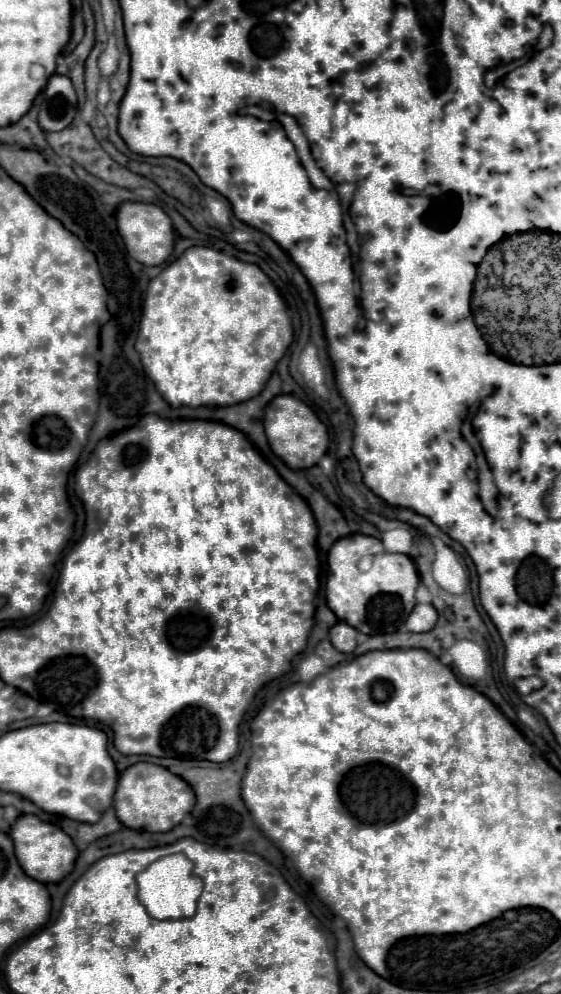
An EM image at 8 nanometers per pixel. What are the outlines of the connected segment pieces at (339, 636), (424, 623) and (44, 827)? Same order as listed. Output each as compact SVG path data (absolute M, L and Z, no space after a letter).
M339 621L339 623L335 623L331 627L329 641L333 643L333 647L337 651L341 651L341 653L353 653L353 649L357 647L357 631L351 625Z
M417 605L411 611L405 627L413 633L423 633L423 631L431 631L435 627L435 623L437 623L435 607L433 605Z
M21 815L11 827L11 839L15 845L15 857L27 875L31 875L39 883L57 883L65 875L71 873L77 857L77 847L71 837L57 825L45 823L35 815Z

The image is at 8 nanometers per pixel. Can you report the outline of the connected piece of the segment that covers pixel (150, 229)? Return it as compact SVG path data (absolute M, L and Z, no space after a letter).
M125 201L119 205L115 217L117 217L117 231L125 243L125 249L135 261L143 265L161 265L171 255L175 243L175 231L171 219L161 207L151 203Z

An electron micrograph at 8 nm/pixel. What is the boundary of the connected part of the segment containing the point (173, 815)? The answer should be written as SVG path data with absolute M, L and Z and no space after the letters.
M137 763L121 773L113 805L117 819L125 827L149 833L163 833L179 825L181 819L191 811L191 807L195 805L195 793L189 787L189 783L169 773L165 767L151 763Z

